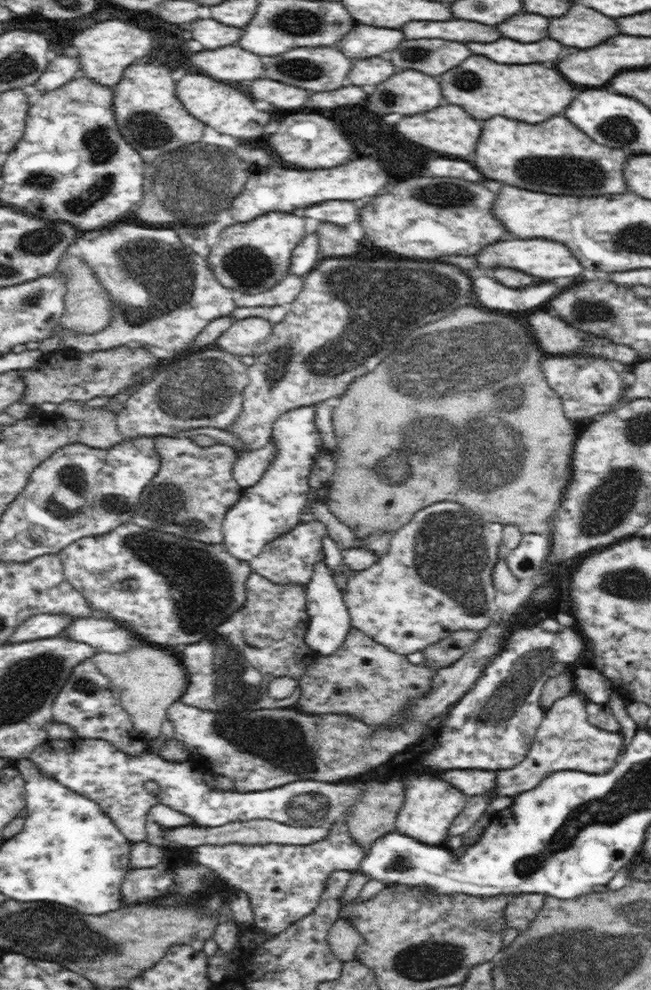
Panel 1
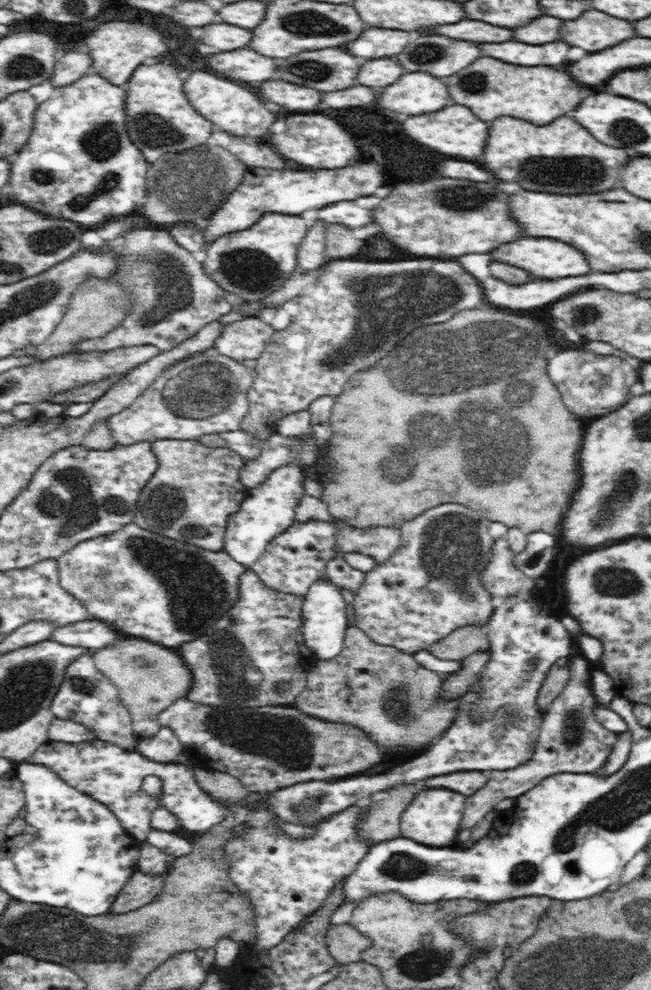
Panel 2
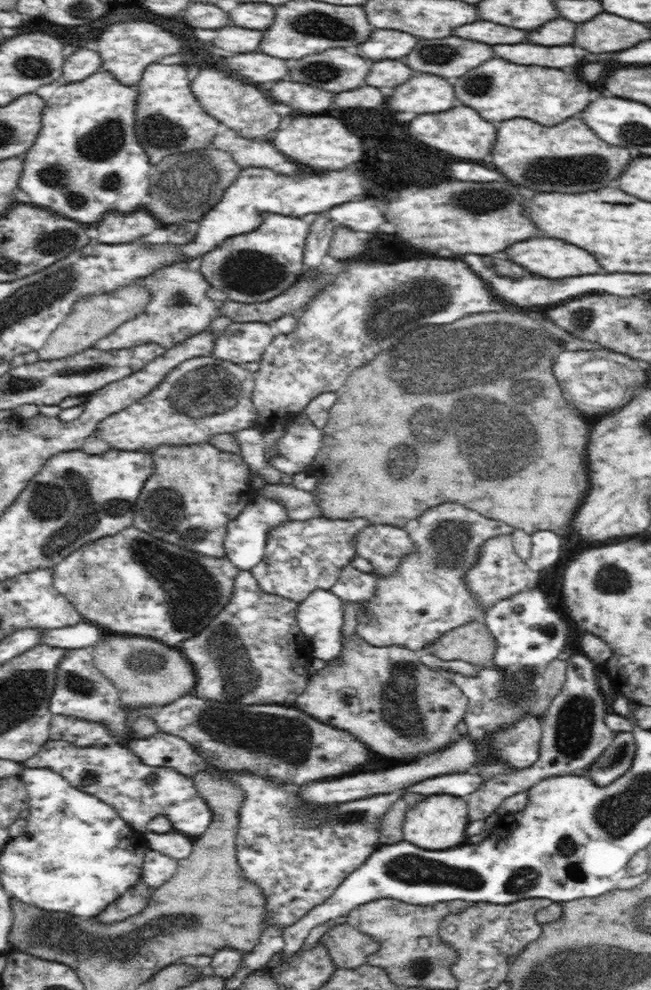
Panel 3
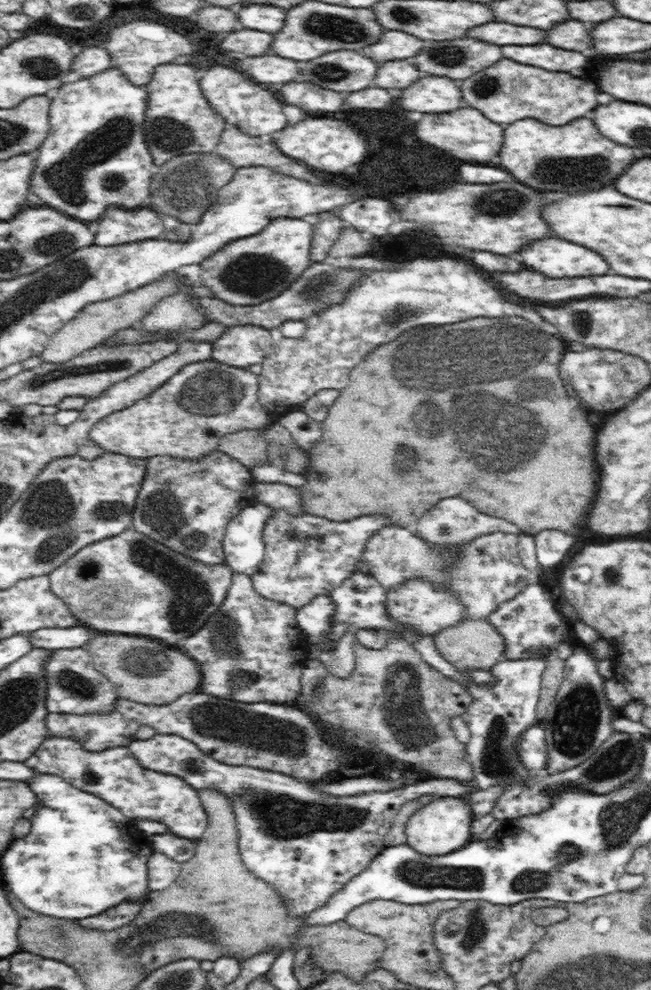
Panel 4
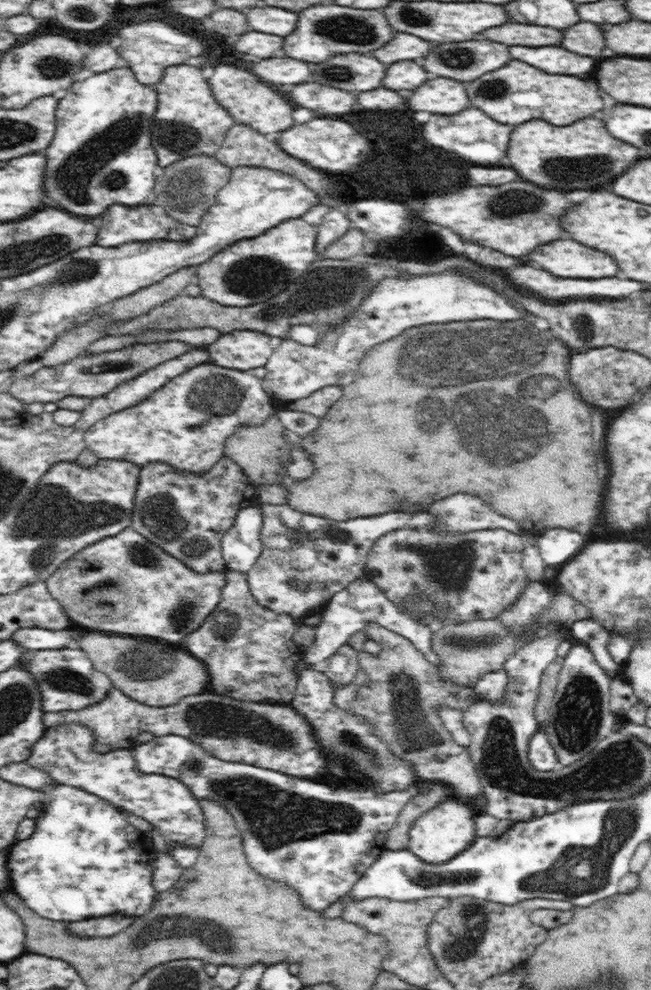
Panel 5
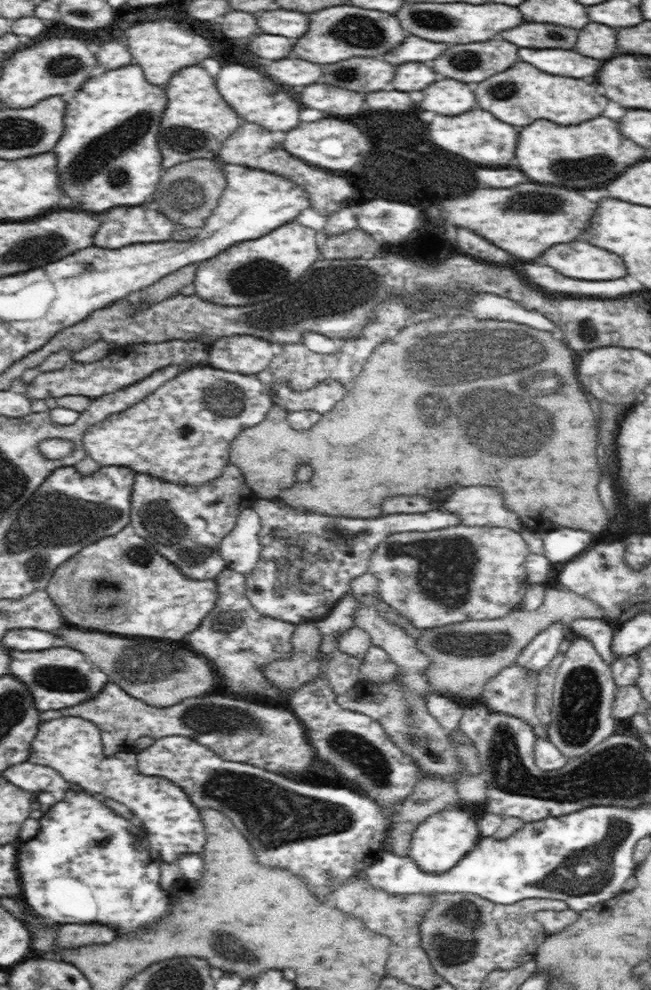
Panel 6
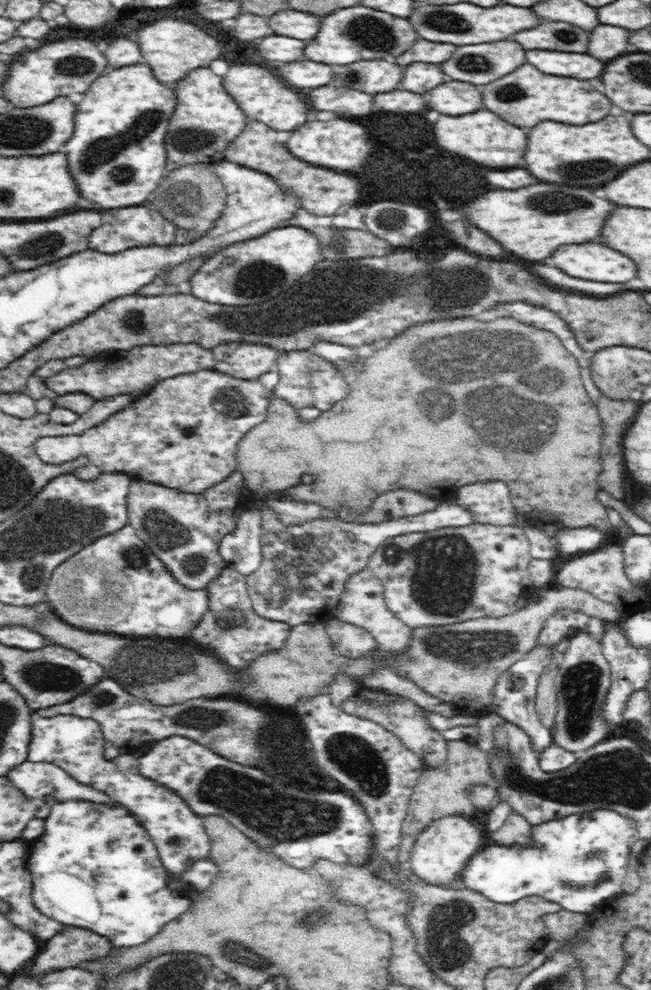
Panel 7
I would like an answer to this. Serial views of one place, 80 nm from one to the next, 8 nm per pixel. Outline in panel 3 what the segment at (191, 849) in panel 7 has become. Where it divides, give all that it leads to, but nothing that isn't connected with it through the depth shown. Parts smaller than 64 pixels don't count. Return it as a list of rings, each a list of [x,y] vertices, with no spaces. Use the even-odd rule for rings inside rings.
[[[50,739],[42,745],[36,756],[28,758],[23,764],[30,769],[52,769],[74,788],[114,807],[124,822],[138,832],[148,832],[146,826],[150,820],[158,814],[164,814],[172,821],[174,831],[195,839],[213,819],[213,812],[199,795],[192,778],[167,767],[148,767],[124,744],[80,747],[65,740]],[[150,774],[156,774],[153,784],[145,781]]]

